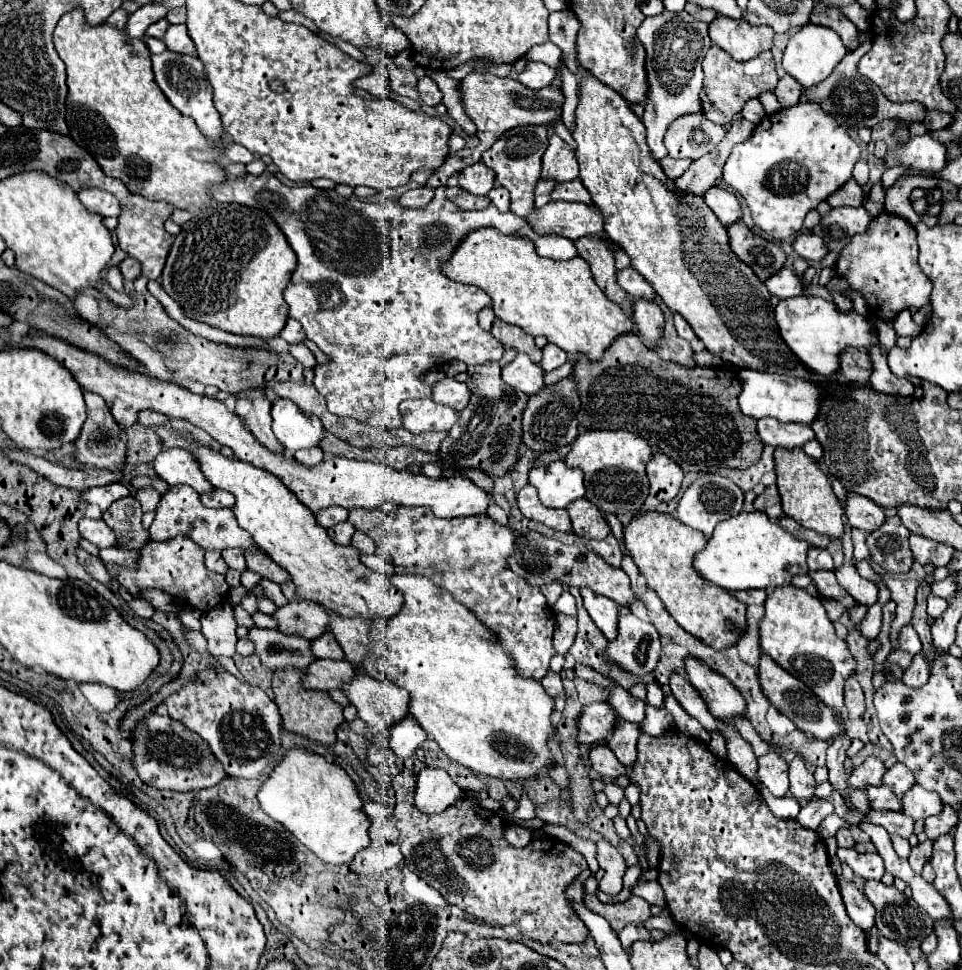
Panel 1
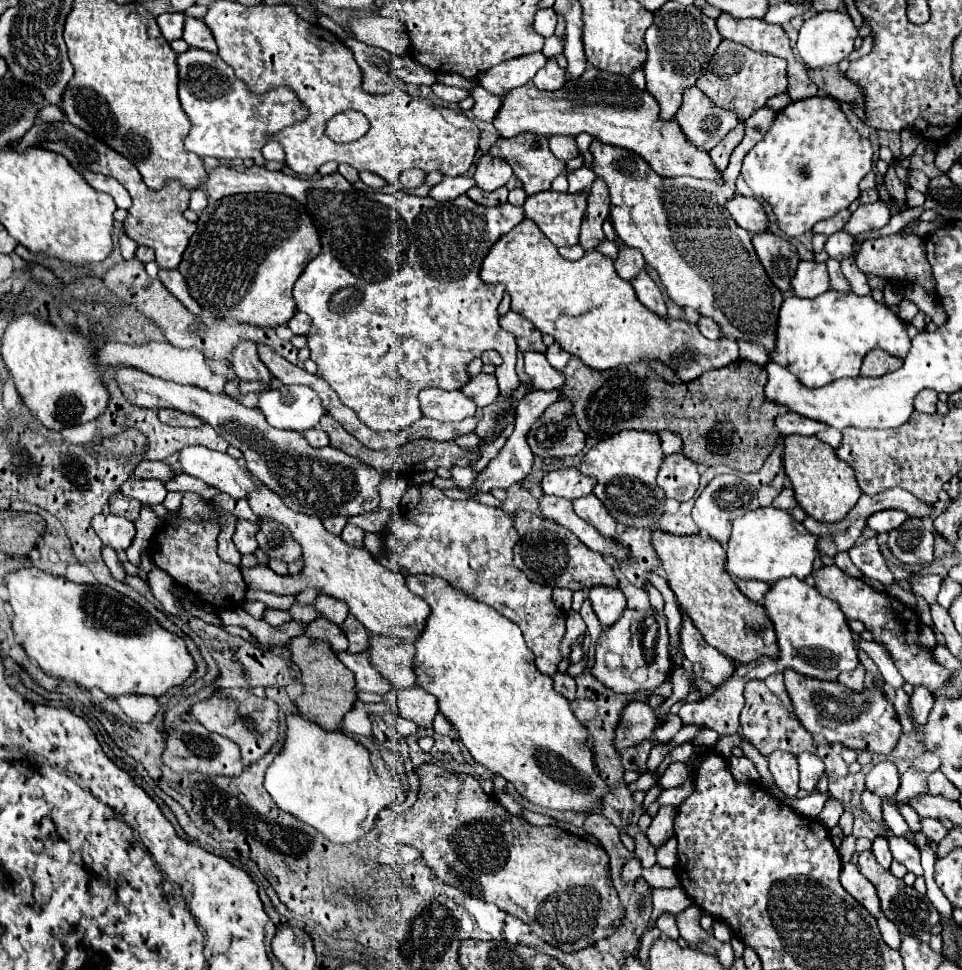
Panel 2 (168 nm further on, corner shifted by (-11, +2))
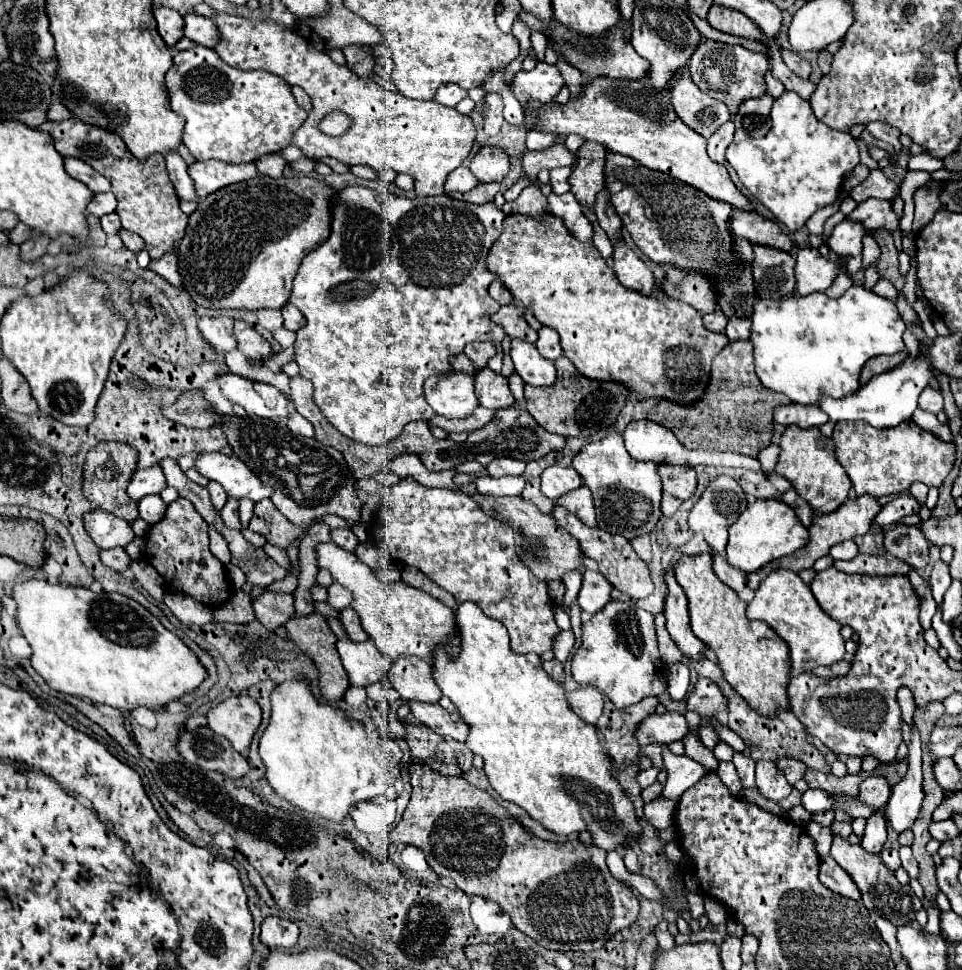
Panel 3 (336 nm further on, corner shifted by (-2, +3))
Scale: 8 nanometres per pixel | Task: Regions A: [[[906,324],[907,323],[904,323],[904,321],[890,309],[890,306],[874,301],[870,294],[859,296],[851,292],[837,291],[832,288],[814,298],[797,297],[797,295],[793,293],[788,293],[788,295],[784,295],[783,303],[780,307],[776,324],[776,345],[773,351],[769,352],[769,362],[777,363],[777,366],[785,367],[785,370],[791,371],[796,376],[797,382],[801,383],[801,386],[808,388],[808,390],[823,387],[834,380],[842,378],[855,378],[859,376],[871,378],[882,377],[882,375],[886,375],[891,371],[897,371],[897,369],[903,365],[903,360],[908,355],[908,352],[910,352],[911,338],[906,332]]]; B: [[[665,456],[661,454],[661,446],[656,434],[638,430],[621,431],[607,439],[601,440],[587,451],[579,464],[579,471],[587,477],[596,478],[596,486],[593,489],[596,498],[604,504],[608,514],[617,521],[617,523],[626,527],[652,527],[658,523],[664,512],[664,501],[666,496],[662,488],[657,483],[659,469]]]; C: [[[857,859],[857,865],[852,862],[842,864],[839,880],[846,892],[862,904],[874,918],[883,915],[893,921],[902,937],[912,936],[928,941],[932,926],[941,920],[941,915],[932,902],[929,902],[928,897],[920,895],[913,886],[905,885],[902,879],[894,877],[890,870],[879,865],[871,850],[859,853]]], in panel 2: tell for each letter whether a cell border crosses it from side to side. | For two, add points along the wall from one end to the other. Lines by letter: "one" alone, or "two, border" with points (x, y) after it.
A: two, border (903, 359), (884, 350), (872, 349), (862, 359), (859, 369), (860, 375)
B: one
C: two, border (857, 865), (859, 872), (874, 888), (882, 914)

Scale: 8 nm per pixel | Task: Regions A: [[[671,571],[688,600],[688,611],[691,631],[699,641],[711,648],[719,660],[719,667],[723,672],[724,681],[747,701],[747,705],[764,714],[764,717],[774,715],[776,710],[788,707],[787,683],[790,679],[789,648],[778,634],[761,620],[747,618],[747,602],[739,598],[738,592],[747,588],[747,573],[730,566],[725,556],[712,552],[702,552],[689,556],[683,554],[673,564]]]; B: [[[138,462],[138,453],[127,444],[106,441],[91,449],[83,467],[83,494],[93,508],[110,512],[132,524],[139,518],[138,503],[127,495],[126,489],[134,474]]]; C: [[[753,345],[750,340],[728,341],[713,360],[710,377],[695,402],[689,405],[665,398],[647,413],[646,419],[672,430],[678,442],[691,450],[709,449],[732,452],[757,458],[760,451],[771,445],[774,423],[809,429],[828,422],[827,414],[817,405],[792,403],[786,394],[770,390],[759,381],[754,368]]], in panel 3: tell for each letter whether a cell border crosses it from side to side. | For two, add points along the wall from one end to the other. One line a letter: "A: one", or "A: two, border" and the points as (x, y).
A: two, border (713, 553), (712, 565), (714, 574), (737, 592)
B: one
C: two, border (791, 403), (778, 405), (773, 409), (772, 417), (774, 422)

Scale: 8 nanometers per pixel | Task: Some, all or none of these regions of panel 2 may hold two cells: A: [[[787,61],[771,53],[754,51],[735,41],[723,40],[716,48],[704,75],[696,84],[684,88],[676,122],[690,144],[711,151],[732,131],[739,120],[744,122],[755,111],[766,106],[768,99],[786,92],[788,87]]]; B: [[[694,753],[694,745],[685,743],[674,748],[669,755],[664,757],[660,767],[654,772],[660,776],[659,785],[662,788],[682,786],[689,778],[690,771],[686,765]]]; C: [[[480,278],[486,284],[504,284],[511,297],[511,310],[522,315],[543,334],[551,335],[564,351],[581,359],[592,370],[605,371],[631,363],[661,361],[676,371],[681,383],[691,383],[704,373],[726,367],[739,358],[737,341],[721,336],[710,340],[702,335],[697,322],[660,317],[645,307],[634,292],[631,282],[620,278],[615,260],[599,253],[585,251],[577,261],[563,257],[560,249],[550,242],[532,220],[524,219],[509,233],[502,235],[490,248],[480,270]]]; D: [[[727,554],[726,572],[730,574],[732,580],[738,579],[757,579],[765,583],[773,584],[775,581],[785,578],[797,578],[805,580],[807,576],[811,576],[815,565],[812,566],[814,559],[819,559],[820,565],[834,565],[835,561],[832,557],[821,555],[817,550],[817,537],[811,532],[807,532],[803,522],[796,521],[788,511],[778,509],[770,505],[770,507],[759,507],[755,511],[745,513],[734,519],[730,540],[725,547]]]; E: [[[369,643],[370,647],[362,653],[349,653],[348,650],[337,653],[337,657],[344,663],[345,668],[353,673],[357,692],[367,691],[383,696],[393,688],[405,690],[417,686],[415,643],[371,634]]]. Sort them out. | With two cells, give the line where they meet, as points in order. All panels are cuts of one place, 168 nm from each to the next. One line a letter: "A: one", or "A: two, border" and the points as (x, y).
A: two, border (695, 86), (718, 106), (731, 110), (739, 119)
B: two, border (685, 763), (682, 761), (672, 761), (660, 777)
C: one
D: one
E: two, border (367, 649), (373, 666), (392, 688)

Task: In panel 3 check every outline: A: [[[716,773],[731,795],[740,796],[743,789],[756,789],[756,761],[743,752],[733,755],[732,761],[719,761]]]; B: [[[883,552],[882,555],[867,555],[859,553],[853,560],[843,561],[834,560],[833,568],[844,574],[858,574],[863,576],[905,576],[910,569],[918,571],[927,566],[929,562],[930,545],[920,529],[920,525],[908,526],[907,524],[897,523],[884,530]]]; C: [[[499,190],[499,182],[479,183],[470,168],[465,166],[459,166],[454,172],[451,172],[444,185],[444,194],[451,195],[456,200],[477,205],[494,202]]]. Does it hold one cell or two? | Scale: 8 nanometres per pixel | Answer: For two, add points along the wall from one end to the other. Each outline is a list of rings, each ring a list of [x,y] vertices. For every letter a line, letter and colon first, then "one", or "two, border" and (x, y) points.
A: two, border (732, 760), (740, 778), (740, 784), (744, 788)
B: two, border (884, 554), (897, 557), (910, 568)
C: two, border (479, 183), (466, 191), (453, 191), (449, 194)

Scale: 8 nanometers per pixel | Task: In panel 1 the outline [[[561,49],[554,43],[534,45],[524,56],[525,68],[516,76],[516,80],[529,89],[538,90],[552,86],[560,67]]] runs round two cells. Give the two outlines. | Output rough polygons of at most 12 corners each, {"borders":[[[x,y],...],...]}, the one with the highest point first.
{"borders":[[[554,43],[534,45],[526,61],[560,67],[561,49]],[[526,61],[516,80],[529,89],[552,86],[557,70]]]}

